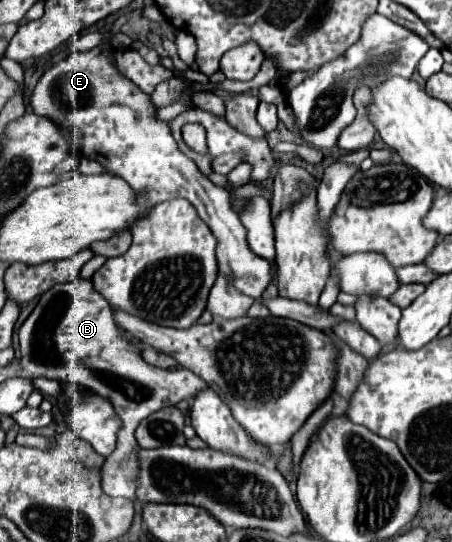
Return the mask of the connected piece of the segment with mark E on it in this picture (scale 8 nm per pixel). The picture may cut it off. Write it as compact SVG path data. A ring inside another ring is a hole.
M103 45L85 53L71 53L67 59L47 69L31 95L33 113L51 117L57 125L81 129L83 155L123 177L133 187L139 207L147 209L175 197L191 201L199 217L217 237L219 271L229 277L243 295L253 299L261 297L265 287L271 283L271 267L269 261L247 251L245 227L239 221L239 215L231 211L229 193L203 177L195 163L179 151L167 123L155 119L151 97L143 95L135 85L127 83L127 79L111 75L107 55L111 55L111 47Z

